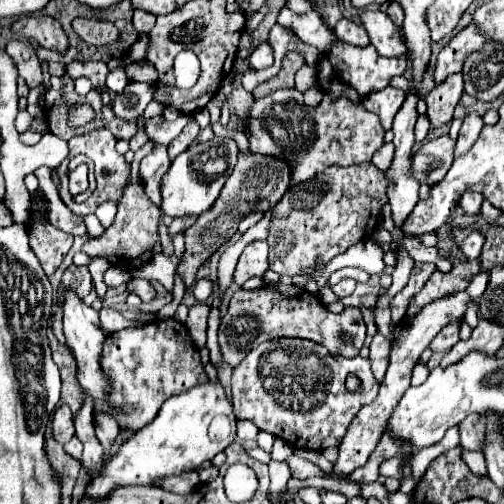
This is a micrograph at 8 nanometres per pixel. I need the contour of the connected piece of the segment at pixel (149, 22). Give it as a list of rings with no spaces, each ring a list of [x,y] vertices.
[[[135,10],[135,14],[133,14],[133,28],[137,32],[149,32],[153,26],[155,26],[155,16],[153,14],[143,12],[143,10]]]

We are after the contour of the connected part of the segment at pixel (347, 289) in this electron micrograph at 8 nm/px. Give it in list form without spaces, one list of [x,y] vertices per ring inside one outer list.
[[[341,280],[339,284],[335,284],[335,286],[333,286],[333,292],[337,294],[337,298],[345,298],[345,296],[353,294],[355,284],[357,284],[355,280]]]

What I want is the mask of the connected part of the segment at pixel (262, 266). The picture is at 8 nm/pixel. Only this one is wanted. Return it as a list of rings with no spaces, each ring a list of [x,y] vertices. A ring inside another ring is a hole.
[[[257,240],[257,242],[251,242],[245,246],[239,262],[237,262],[237,268],[235,268],[235,282],[239,286],[243,286],[249,278],[253,276],[263,276],[269,266],[267,266],[267,242],[265,240]]]

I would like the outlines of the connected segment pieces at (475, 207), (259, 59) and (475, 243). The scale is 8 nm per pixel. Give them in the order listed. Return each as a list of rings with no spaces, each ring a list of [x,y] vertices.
[[[465,192],[459,200],[459,206],[465,210],[465,214],[473,216],[481,212],[481,202],[483,202],[483,196],[479,192]]]
[[[269,40],[261,42],[261,44],[253,50],[253,54],[249,56],[249,64],[251,64],[253,68],[257,68],[257,70],[267,68],[267,66],[273,64],[273,48],[271,48]]]
[[[473,230],[461,244],[461,250],[465,254],[465,258],[473,260],[473,258],[479,258],[481,254],[481,248],[483,248],[483,234],[479,234],[477,230]]]

